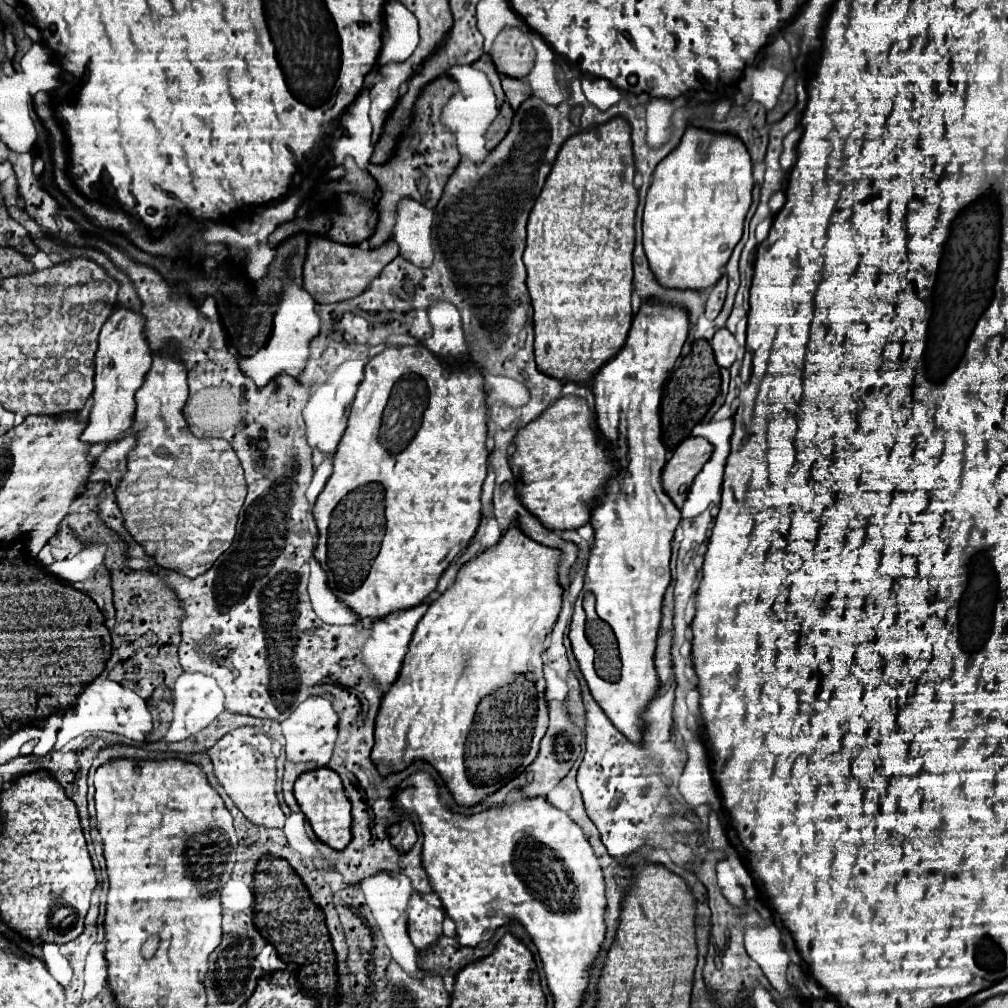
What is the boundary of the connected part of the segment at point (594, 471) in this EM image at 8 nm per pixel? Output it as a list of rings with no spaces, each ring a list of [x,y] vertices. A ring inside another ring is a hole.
[[[565,396],[521,428],[513,440],[515,452],[509,456],[509,464],[517,480],[517,496],[547,530],[577,530],[587,524],[595,498],[617,472],[601,432],[595,434],[591,422],[593,416],[585,398]]]

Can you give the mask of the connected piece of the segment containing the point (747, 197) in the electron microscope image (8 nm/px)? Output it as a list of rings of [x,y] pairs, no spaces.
[[[689,126],[687,132],[683,134],[683,140],[679,142],[679,148],[675,148],[675,152],[671,152],[665,160],[659,162],[659,166],[655,168],[653,174],[653,184],[647,192],[647,202],[645,202],[645,212],[643,212],[643,248],[645,248],[645,256],[649,260],[649,268],[651,272],[655,272],[655,280],[665,286],[665,288],[675,288],[675,290],[695,290],[699,294],[705,294],[711,286],[717,284],[717,280],[721,278],[721,270],[725,268],[733,248],[737,246],[737,242],[743,236],[743,222],[745,222],[745,214],[749,212],[751,206],[751,190],[753,190],[753,168],[751,168],[751,160],[747,156],[747,148],[743,148],[743,144],[739,144],[739,140],[735,140],[733,136],[727,134],[713,134],[713,132],[705,132],[699,128]]]

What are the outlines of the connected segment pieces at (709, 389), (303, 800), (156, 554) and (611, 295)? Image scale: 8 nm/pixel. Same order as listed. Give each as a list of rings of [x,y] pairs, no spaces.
[[[699,340],[693,344],[691,352],[681,360],[681,366],[671,374],[671,382],[667,382],[665,388],[665,396],[661,402],[661,432],[667,450],[675,450],[691,434],[693,426],[697,426],[711,408],[719,390],[721,390],[721,374],[719,366],[715,364],[713,350],[709,342]]]
[[[317,768],[313,772],[305,772],[295,782],[295,798],[301,812],[309,820],[315,836],[333,850],[345,850],[347,844],[351,842],[351,802],[343,792],[339,776],[329,768]]]
[[[165,348],[161,354],[155,354],[153,366],[145,376],[145,384],[135,396],[135,422],[141,424],[141,430],[135,434],[137,442],[127,454],[127,472],[115,488],[115,500],[123,514],[123,526],[145,554],[155,558],[157,566],[175,570],[193,580],[205,574],[233,544],[237,518],[247,496],[247,482],[243,478],[241,462],[227,440],[197,438],[191,434],[183,418],[187,394],[187,370],[183,362],[173,358],[173,348]]]
[[[613,118],[607,124],[595,126],[589,132],[581,132],[571,136],[567,144],[563,144],[553,170],[543,186],[543,192],[539,194],[539,200],[535,202],[535,208],[531,210],[529,216],[529,226],[527,226],[527,248],[523,254],[523,262],[527,266],[527,288],[531,294],[531,304],[535,310],[533,326],[535,326],[535,362],[539,372],[545,372],[551,378],[557,378],[561,382],[575,382],[575,384],[591,384],[595,372],[609,362],[625,344],[627,332],[631,328],[631,292],[633,292],[633,240],[635,240],[635,208],[637,208],[637,190],[633,186],[633,176],[635,176],[635,164],[633,164],[633,150],[631,150],[631,126],[623,118]]]

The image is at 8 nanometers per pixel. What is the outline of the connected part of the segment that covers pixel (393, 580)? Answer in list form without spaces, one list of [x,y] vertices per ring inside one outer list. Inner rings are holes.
[[[415,344],[415,346],[391,346],[371,358],[365,366],[365,378],[359,384],[357,396],[351,404],[351,414],[347,422],[347,430],[337,446],[337,452],[333,456],[333,474],[327,480],[327,486],[319,494],[313,516],[319,528],[319,542],[315,548],[315,560],[321,564],[321,568],[327,574],[327,584],[347,608],[351,608],[359,620],[369,618],[371,622],[377,622],[391,612],[401,612],[407,608],[415,608],[421,604],[437,586],[441,574],[449,568],[449,564],[455,560],[455,556],[467,548],[467,544],[473,540],[479,520],[481,520],[481,486],[487,476],[487,404],[485,404],[485,390],[483,390],[483,374],[481,370],[463,364],[459,368],[443,364],[437,356],[433,356],[427,346]]]

